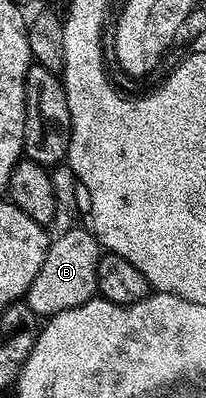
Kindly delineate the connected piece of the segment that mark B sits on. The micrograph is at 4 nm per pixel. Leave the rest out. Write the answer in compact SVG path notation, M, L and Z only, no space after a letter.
M71 228L50 241L47 256L25 297L28 306L41 318L50 318L67 308L86 303L97 293L100 243L90 229Z

